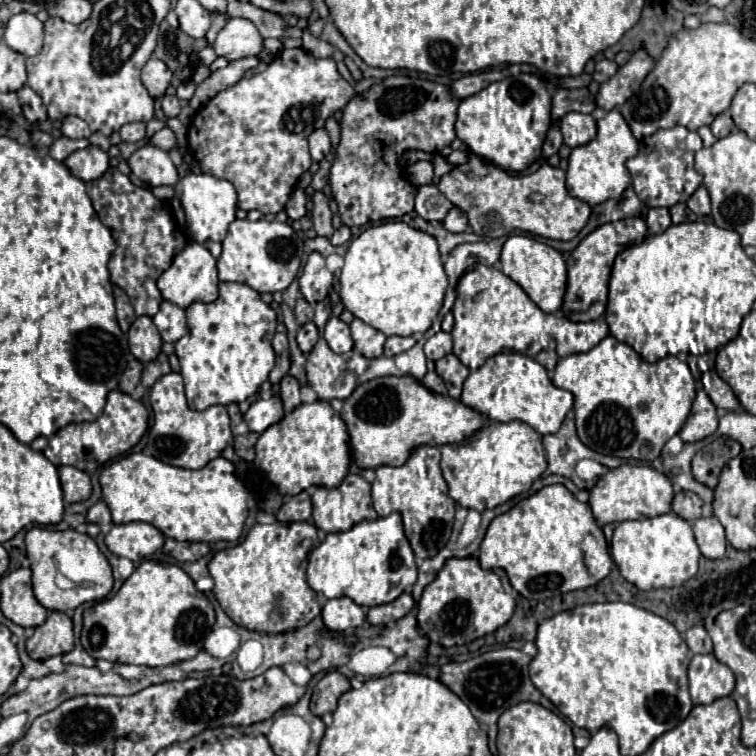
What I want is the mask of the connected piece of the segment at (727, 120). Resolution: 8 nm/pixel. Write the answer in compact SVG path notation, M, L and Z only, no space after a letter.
M721 113L721 115L717 115L715 121L711 123L711 131L713 131L713 135L719 139L719 137L727 137L729 133L733 133L733 131L737 131L737 129L735 129L735 123L733 123L731 115L729 115L729 113Z

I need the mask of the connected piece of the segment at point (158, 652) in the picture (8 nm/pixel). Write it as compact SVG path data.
M143 561L133 571L133 575L123 583L123 587L117 591L113 599L99 601L95 605L83 613L81 645L93 659L107 659L111 663L167 667L193 659L203 649L203 641L215 625L213 605L207 601L207 597L201 591L195 589L193 579L181 567L163 565L157 561Z

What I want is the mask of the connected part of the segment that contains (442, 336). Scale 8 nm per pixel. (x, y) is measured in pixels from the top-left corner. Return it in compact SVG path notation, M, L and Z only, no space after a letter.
M439 331L431 339L427 339L427 343L425 343L425 355L427 355L427 359L437 361L437 359L441 359L441 357L445 357L445 355L451 353L451 345L453 345L451 335L445 333L445 331Z

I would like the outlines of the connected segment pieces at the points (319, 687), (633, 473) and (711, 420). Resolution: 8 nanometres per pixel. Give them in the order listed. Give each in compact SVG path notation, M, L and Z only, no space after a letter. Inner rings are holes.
M339 671L327 673L313 689L311 713L317 717L323 717L325 713L333 713L339 697L349 689L351 689L351 685L349 685L349 679L345 675L341 675Z
M621 465L617 469L609 469L589 491L589 507L599 525L621 523L627 519L649 519L663 513L669 513L673 501L671 481L645 465Z
M697 391L691 415L687 417L679 437L685 443L701 441L701 439L705 439L705 437L709 437L709 435L713 435L717 431L717 423L719 423L719 417L715 413L715 405L705 395L705 391Z

